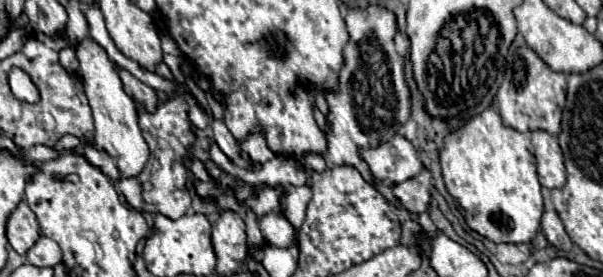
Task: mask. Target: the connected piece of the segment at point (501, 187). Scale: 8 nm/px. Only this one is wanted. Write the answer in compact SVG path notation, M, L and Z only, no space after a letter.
M489 105L443 139L439 157L447 191L463 209L473 231L493 243L531 243L541 229L543 197L525 133L505 127L499 113Z

